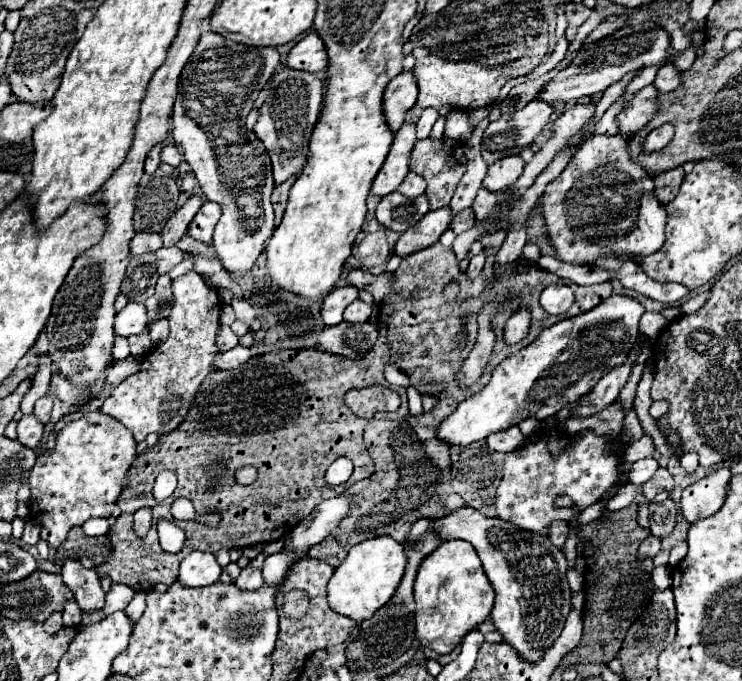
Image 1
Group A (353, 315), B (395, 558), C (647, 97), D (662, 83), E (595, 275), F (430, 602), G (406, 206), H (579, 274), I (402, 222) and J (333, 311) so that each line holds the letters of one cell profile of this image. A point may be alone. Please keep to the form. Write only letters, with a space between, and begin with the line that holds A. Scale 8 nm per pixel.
A
B
C
D
E H
F
G I
J

